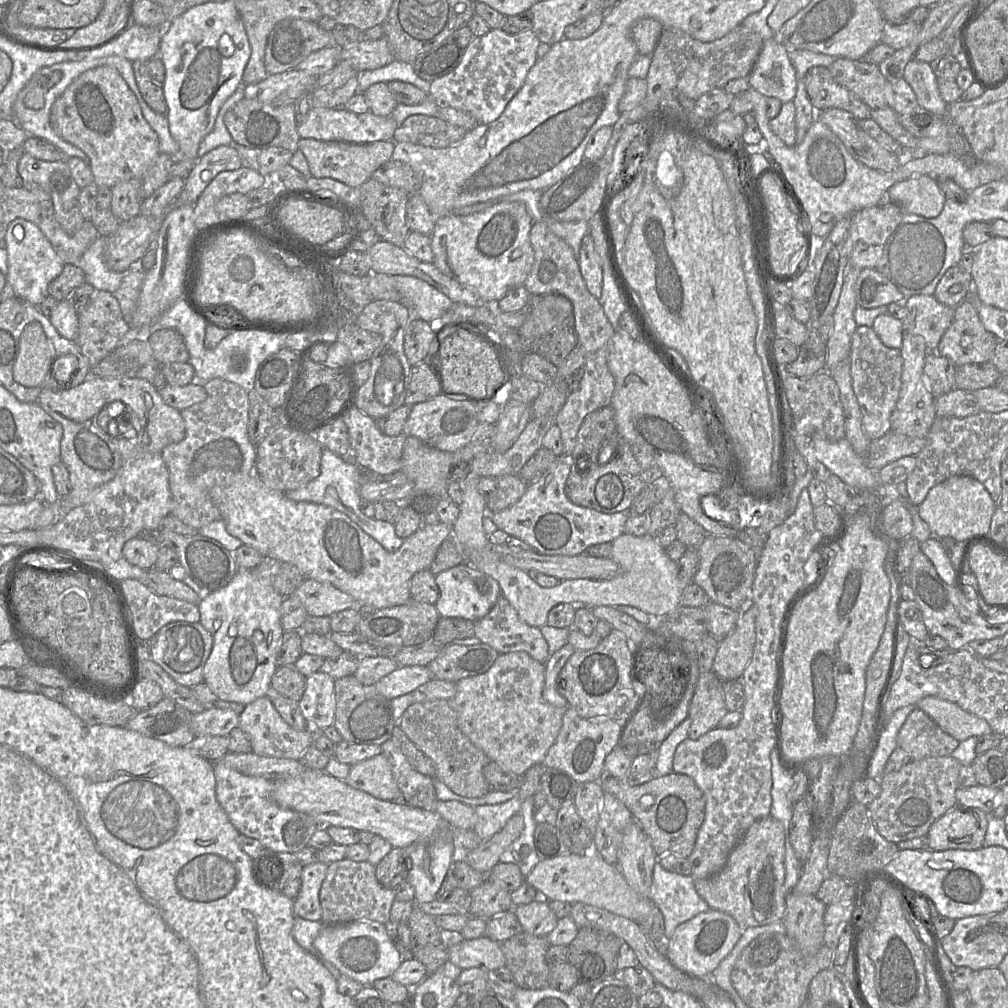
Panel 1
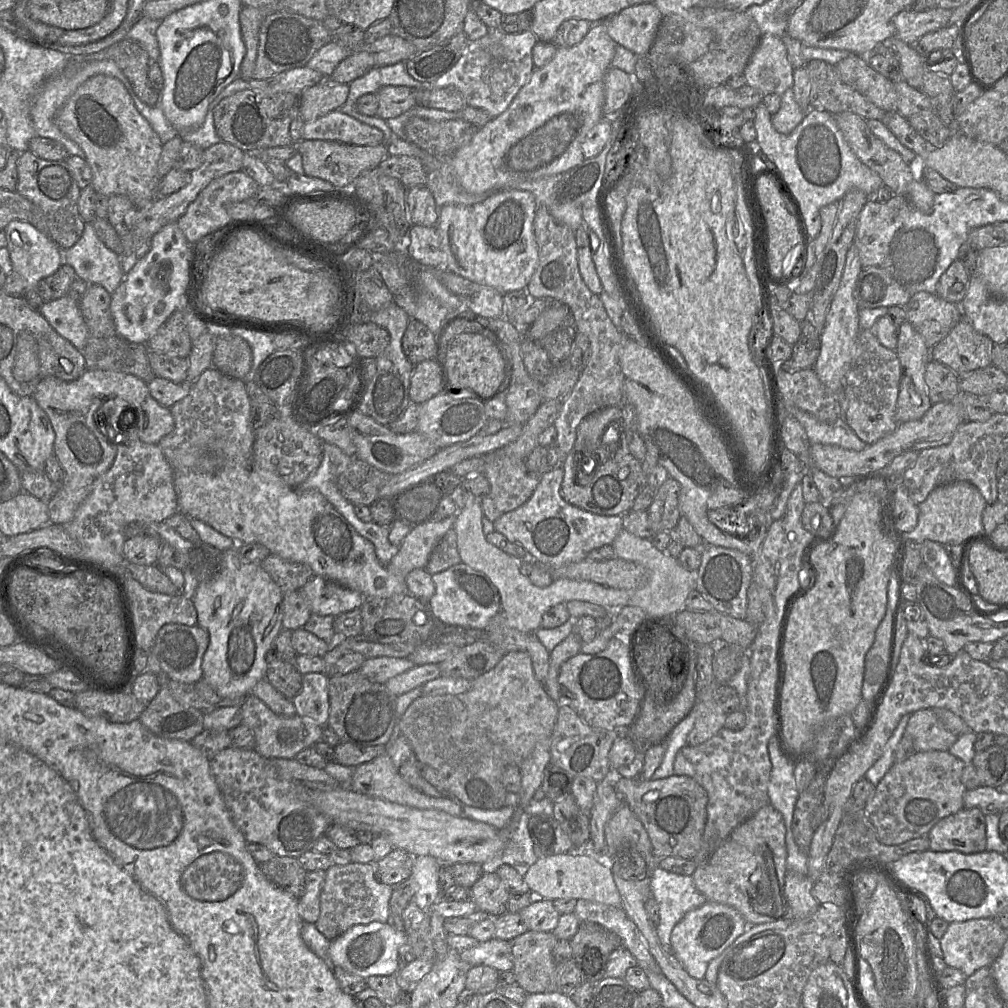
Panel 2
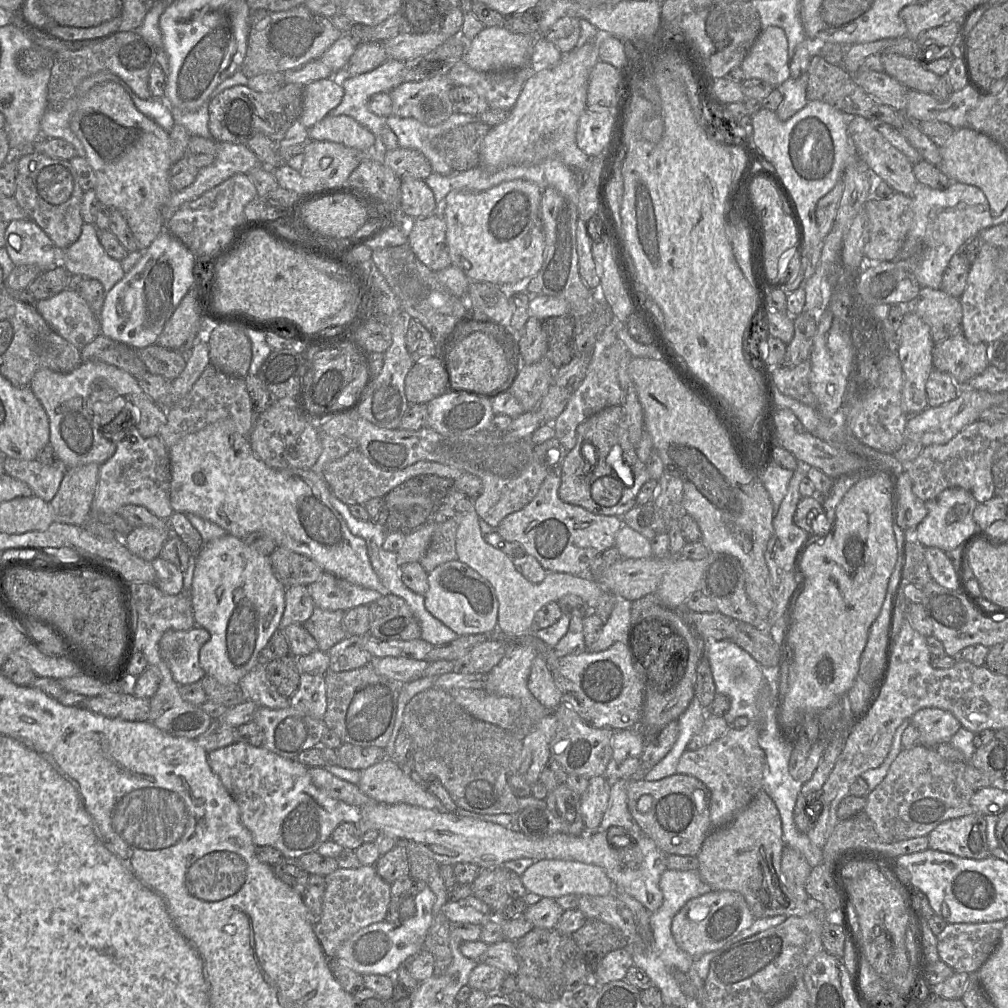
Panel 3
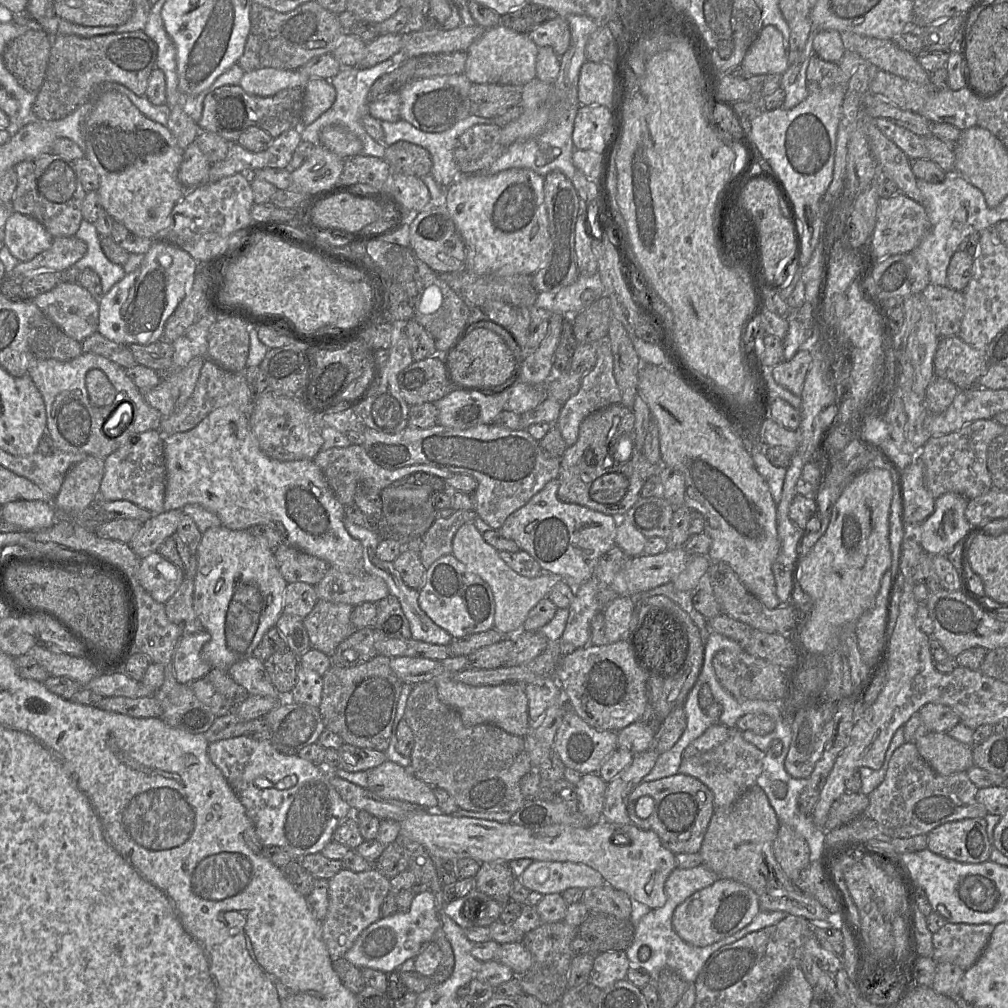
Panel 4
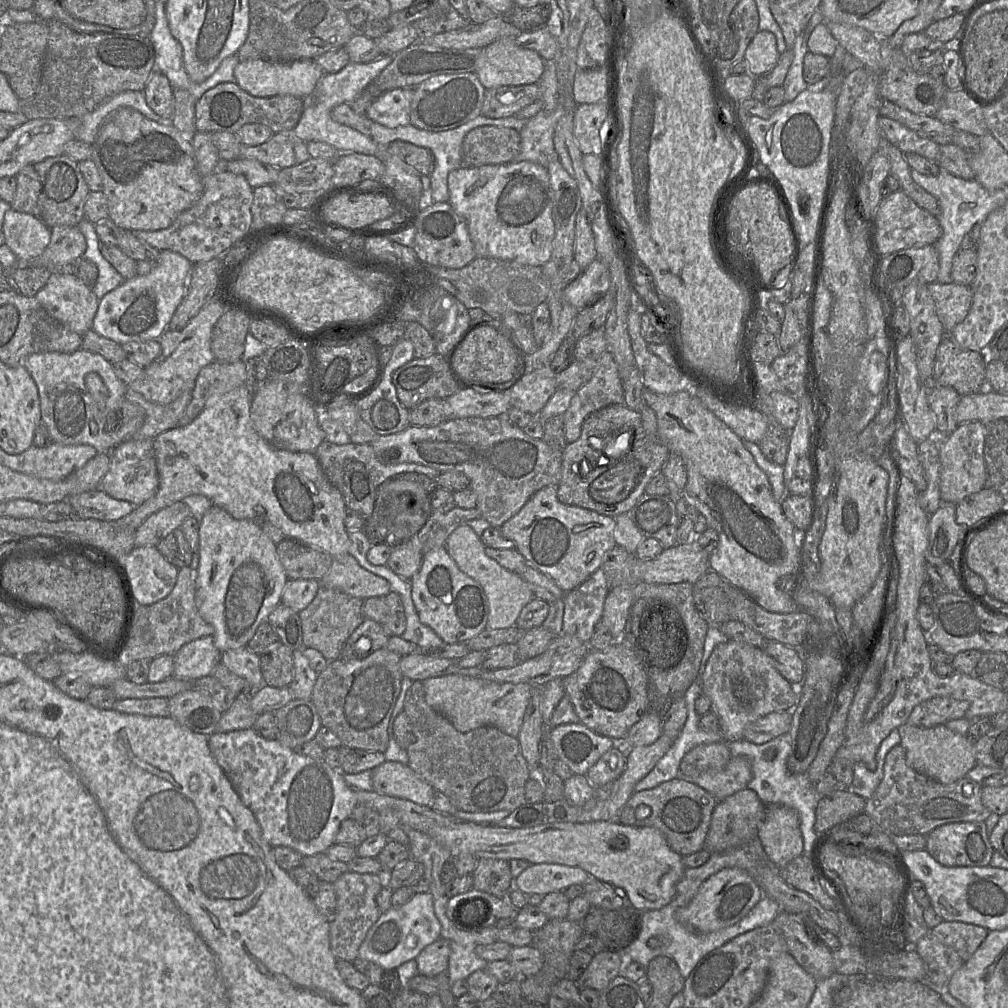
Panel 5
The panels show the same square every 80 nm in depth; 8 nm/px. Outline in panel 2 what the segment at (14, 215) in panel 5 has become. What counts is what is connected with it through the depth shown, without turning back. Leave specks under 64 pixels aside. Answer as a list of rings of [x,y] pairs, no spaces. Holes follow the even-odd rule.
[[[12,220],[4,229],[12,268],[24,281],[25,291],[55,273],[63,263],[62,250],[31,224]]]

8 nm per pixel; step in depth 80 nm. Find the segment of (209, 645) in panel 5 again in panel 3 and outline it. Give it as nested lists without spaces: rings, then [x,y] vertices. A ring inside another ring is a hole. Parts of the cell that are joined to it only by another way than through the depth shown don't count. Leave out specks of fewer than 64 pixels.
[[[200,626],[163,633],[159,640],[159,653],[179,685],[199,682],[205,676],[199,652],[209,639],[210,633]]]

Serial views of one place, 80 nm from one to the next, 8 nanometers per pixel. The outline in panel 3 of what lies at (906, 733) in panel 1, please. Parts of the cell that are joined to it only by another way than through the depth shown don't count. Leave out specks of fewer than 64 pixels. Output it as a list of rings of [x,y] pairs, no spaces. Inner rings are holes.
[[[923,708],[911,718],[921,738],[921,745],[935,748],[942,743],[950,743],[953,735],[959,730],[961,724],[949,712],[938,708]]]

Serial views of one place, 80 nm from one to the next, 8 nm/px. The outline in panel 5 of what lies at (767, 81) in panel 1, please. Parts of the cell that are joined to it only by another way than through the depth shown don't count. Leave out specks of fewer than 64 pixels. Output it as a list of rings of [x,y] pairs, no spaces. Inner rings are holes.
[[[759,30],[749,43],[744,60],[748,63],[750,74],[759,76],[772,69],[777,64],[779,56],[775,35]]]

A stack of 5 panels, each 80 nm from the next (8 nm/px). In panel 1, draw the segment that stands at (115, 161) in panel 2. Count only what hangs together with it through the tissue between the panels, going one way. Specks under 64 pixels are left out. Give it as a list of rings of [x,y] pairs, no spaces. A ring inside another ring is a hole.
[[[113,67],[90,69],[72,82],[56,99],[50,112],[50,125],[66,142],[81,149],[89,159],[93,182],[112,188],[119,182],[142,179],[159,152],[159,138],[142,115],[140,105],[122,75]]]

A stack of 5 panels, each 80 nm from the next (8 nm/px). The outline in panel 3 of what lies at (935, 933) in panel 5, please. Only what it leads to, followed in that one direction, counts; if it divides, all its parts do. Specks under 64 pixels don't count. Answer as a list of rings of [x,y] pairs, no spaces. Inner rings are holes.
[[[1006,920],[981,923],[947,923],[944,930],[936,936],[940,960],[955,972],[976,973],[995,951],[1006,923]]]

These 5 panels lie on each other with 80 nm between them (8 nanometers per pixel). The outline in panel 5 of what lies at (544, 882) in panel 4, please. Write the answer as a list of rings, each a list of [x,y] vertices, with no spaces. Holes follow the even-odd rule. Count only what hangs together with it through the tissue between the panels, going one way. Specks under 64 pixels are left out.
[[[530,864],[514,879],[514,887],[522,892],[544,896],[574,884],[584,885],[591,876],[582,868],[563,864]]]

